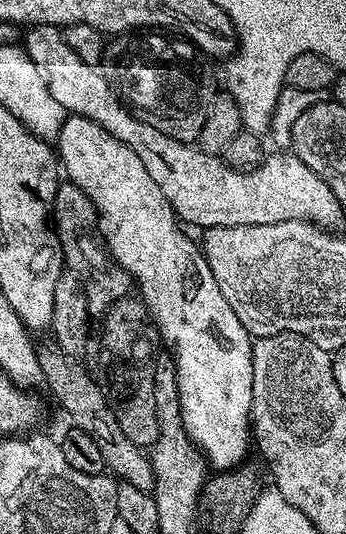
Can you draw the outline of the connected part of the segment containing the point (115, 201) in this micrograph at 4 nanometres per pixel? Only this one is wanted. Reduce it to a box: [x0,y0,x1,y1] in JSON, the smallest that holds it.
[54,115,254,469]

